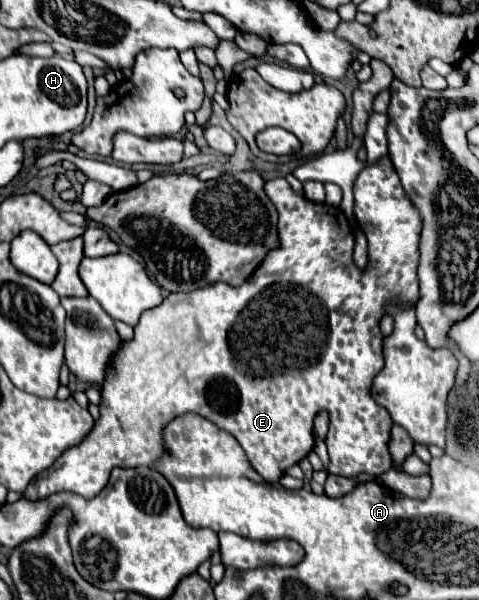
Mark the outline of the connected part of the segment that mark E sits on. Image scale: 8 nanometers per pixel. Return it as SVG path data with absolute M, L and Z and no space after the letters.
M390 158L386 160L378 160L376 164L364 168L358 178L354 180L354 214L358 216L360 228L368 238L368 248L370 248L370 266L366 270L360 270L354 266L353 250L355 245L355 236L352 232L352 227L349 224L345 214L335 207L327 207L326 204L319 204L306 200L304 196L296 194L290 184L284 178L274 178L266 182L266 194L274 200L274 206L278 208L278 234L280 234L280 246L276 250L270 252L270 256L266 256L262 260L262 264L256 268L256 272L240 286L228 286L226 282L216 282L208 288L200 288L196 292L172 292L168 294L160 306L146 310L138 324L134 326L134 336L132 340L122 340L120 348L116 348L116 356L112 356L112 362L108 364L106 370L106 378L102 382L102 402L100 402L100 418L94 422L92 430L82 438L80 444L70 446L66 452L62 452L62 456L56 460L56 464L44 472L40 472L38 476L34 476L30 480L30 484L26 486L26 490L22 492L24 500L44 500L56 492L72 492L84 498L94 498L106 484L108 484L108 476L112 472L112 468L116 466L124 466L124 468L132 468L132 466L152 466L154 460L162 454L162 428L180 414L186 412L198 412L200 416L212 420L214 424L218 424L218 428L224 428L226 432L230 432L240 446L244 448L250 464L254 466L254 470L270 484L278 484L278 480L282 478L282 474L286 474L286 470L294 464L298 464L302 458L306 458L312 450L314 450L314 418L318 412L326 410L330 414L330 430L328 430L325 438L326 446L328 446L328 454L330 454L330 474L340 474L340 476L348 476L348 478L356 478L358 474L370 474L370 476L380 476L382 472L390 470L392 458L388 454L388 438L390 438L390 428L392 428L392 420L388 416L386 408L376 406L376 402L370 396L370 386L374 376L380 372L380 368L384 366L384 358L382 358L382 332L378 328L380 318L386 314L384 304L390 298L402 298L406 302L416 302L418 300L418 278L416 278L416 264L418 264L418 236L420 236L420 214L418 210L412 206L412 202L408 200L400 178L390 162Z

